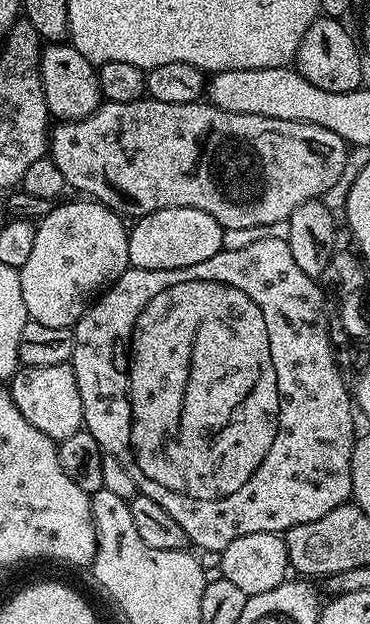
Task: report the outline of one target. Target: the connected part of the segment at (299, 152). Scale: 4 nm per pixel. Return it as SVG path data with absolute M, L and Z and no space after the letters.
M143 97L134 102L119 104L118 102L102 101L91 116L87 116L82 122L58 121L52 127L48 157L58 165L59 171L65 177L65 185L78 190L78 195L86 199L102 202L109 206L116 214L128 216L136 220L163 208L199 208L199 212L207 212L215 216L215 220L226 232L232 230L253 230L256 226L277 226L288 223L289 217L305 202L320 199L341 177L345 174L345 165L349 162L350 147L335 132L327 128L319 128L319 124L307 124L295 120L275 120L271 116L251 116L250 114L236 114L235 112L223 112L217 106L209 105L208 101L198 100L187 104L163 104L163 100L155 100L151 97Z

